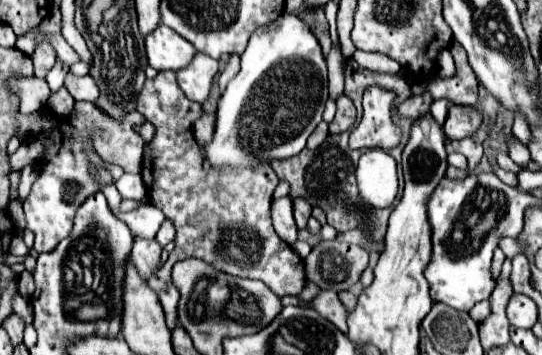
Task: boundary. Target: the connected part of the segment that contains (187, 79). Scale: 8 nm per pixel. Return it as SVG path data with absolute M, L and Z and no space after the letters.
M196 53L192 63L176 73L178 87L190 101L204 103L208 99L210 85L216 73L218 73L218 61L208 57L206 53Z

